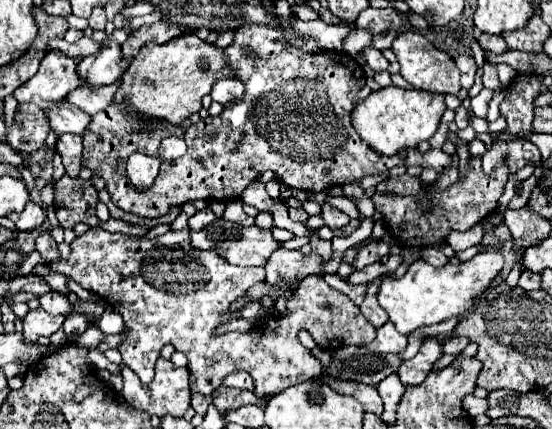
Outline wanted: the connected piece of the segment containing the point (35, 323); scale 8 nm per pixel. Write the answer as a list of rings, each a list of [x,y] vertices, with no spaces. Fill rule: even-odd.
[[[43,308],[29,310],[27,316],[23,318],[23,334],[27,340],[36,342],[39,336],[51,336],[63,326],[65,318],[63,316],[51,316]]]

